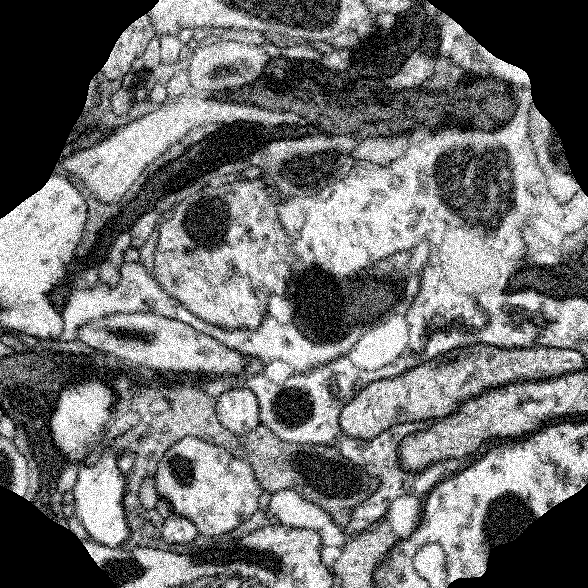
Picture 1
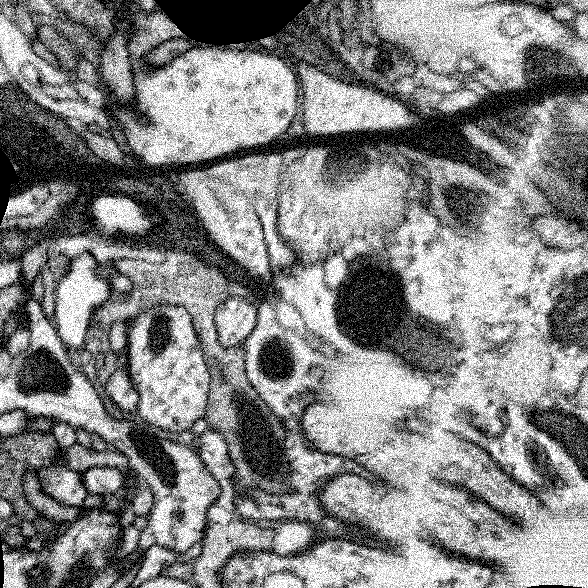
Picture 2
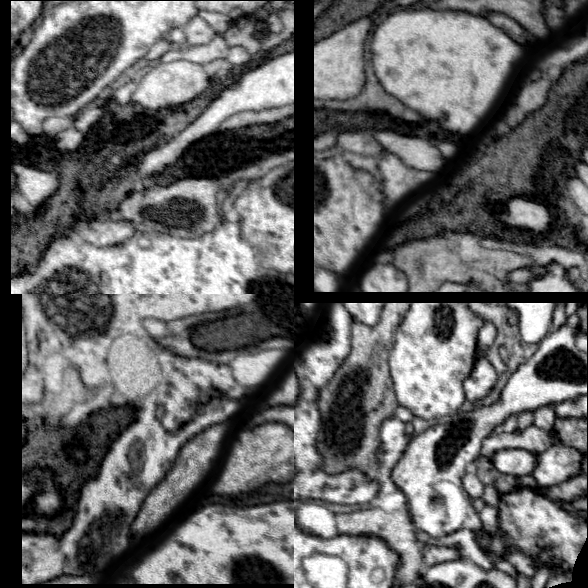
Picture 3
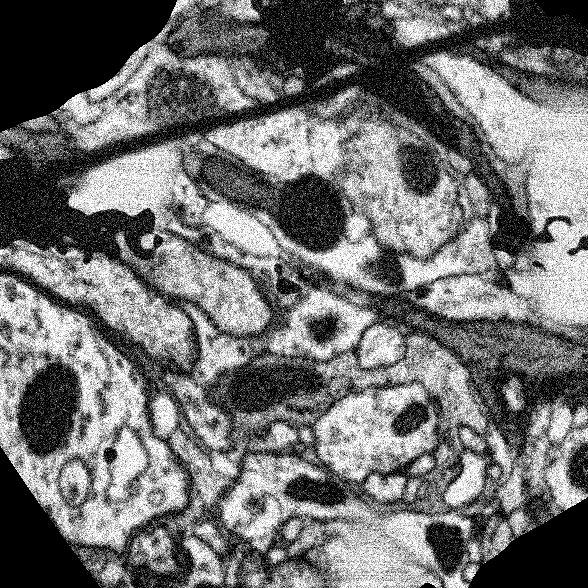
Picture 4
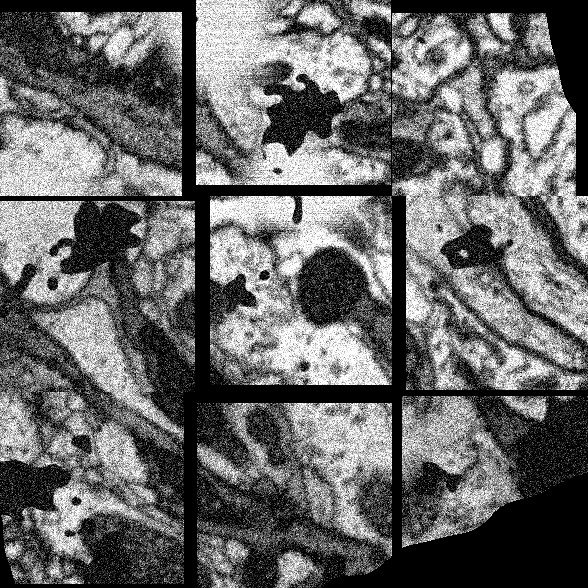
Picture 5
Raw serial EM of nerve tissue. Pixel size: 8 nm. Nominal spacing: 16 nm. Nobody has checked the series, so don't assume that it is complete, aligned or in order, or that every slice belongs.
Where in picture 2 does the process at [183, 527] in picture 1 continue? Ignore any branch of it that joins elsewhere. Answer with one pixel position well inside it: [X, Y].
[120, 388]

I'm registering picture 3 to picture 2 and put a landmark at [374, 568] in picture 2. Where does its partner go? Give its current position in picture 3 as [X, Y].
[255, 525]

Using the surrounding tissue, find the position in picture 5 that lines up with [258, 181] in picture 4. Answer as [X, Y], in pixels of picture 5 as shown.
[368, 329]

